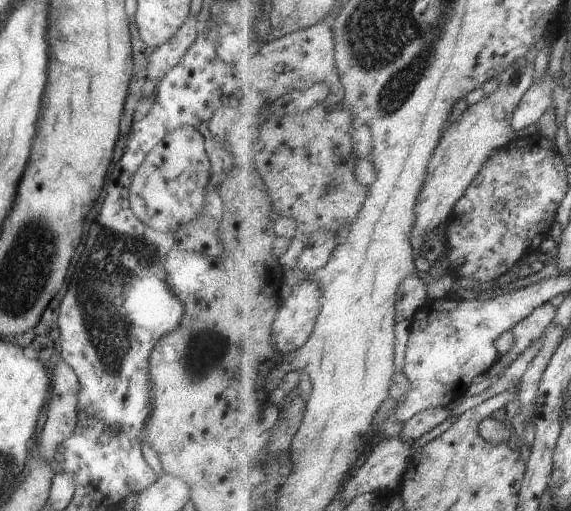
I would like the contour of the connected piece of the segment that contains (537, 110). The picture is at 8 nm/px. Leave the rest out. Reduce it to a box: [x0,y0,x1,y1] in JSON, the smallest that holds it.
[512,75,553,131]

